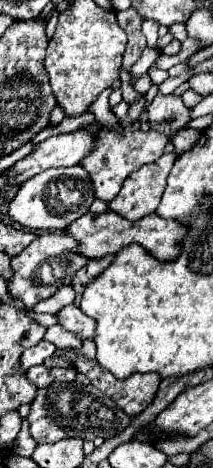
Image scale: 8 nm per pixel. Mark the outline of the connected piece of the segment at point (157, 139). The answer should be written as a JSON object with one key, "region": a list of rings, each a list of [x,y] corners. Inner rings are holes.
{"region":[[[144,99],[138,101],[138,103],[134,103],[134,105],[130,105],[128,117],[120,119],[120,123],[124,127],[124,135],[118,135],[116,131],[112,131],[108,127],[102,127],[102,131],[98,133],[98,145],[96,145],[96,149],[80,163],[88,171],[90,179],[94,181],[94,195],[98,199],[102,199],[102,201],[112,201],[118,195],[118,191],[122,189],[124,179],[132,171],[140,169],[142,165],[154,163],[162,155],[164,145],[168,143],[168,137],[162,135],[162,133],[158,133],[158,131],[132,131],[130,129],[130,123],[140,117],[142,107],[144,107]]]}

